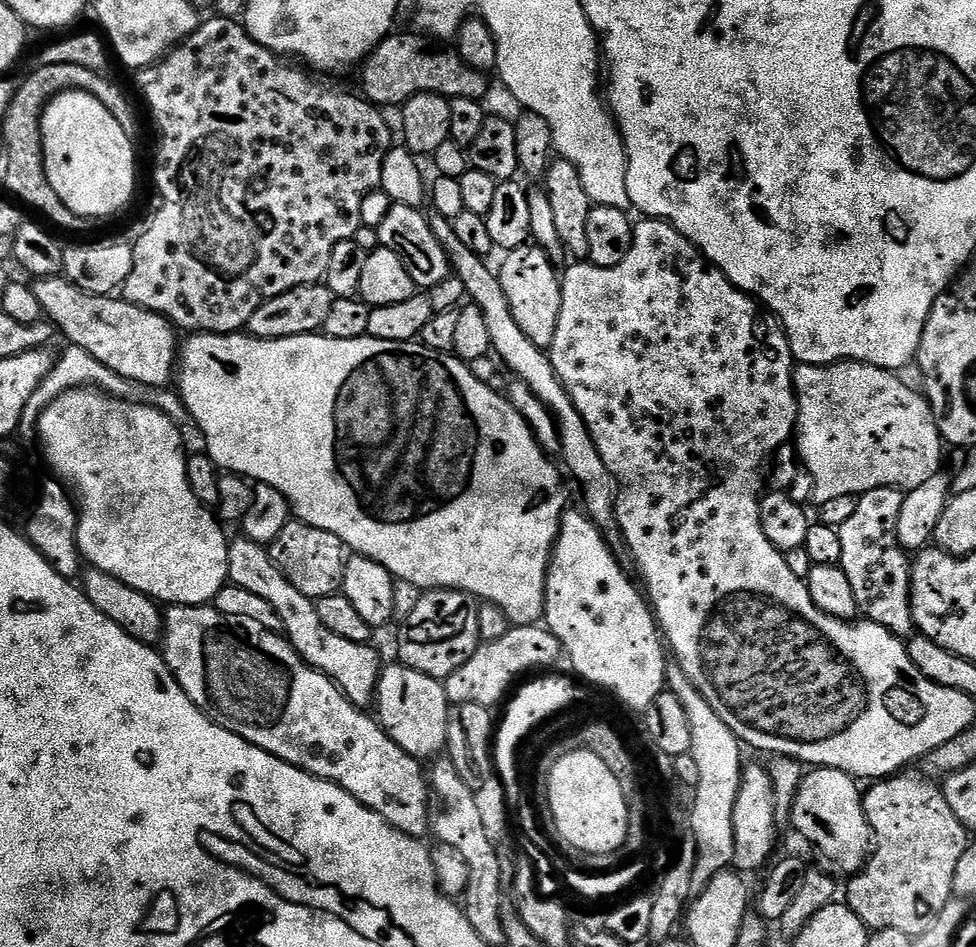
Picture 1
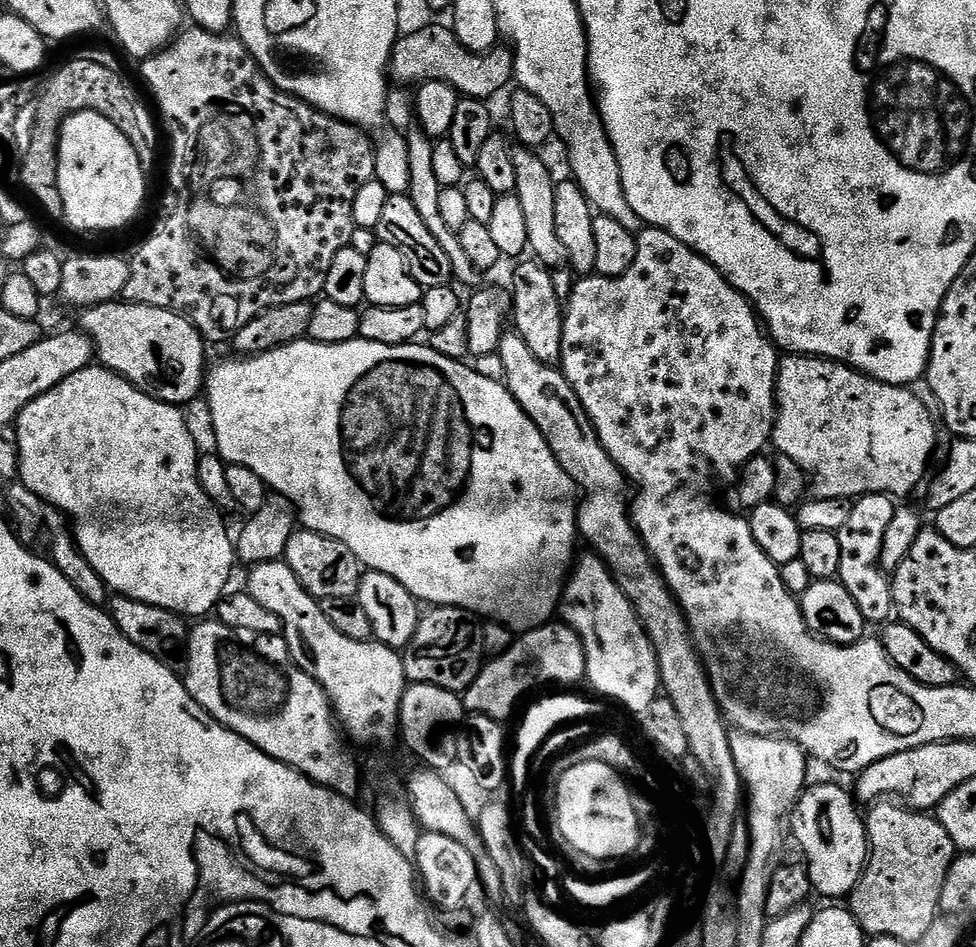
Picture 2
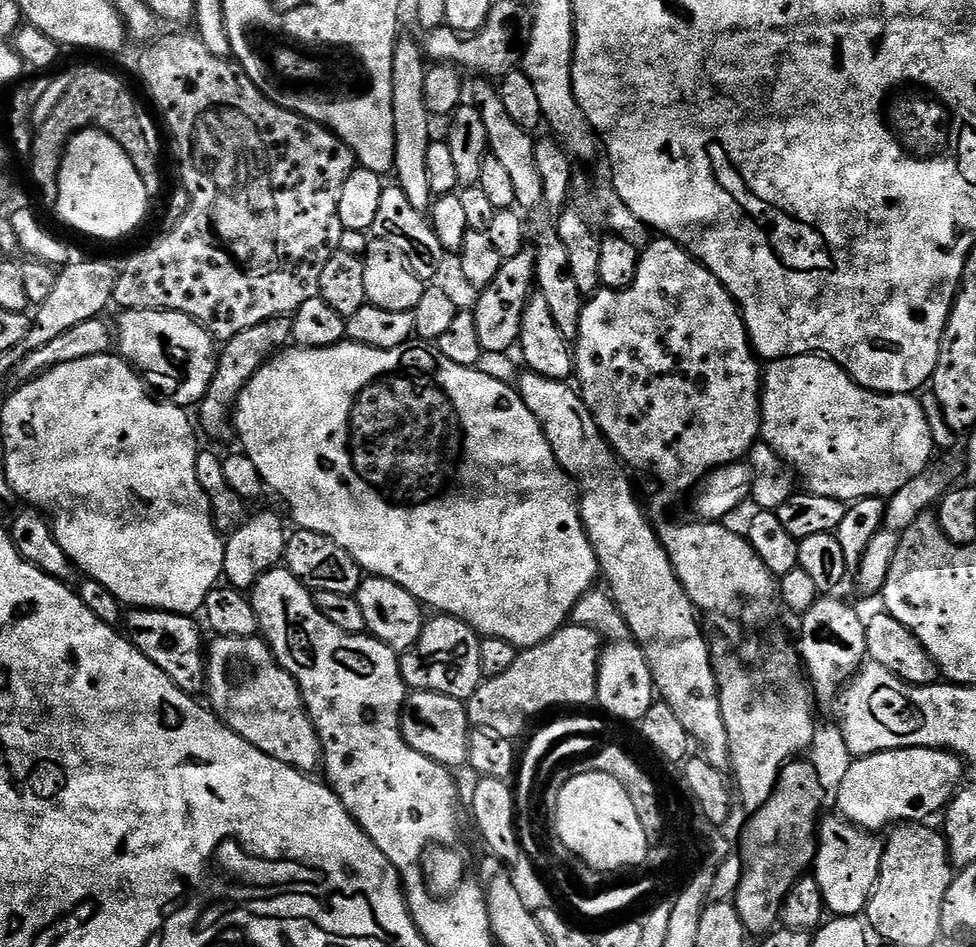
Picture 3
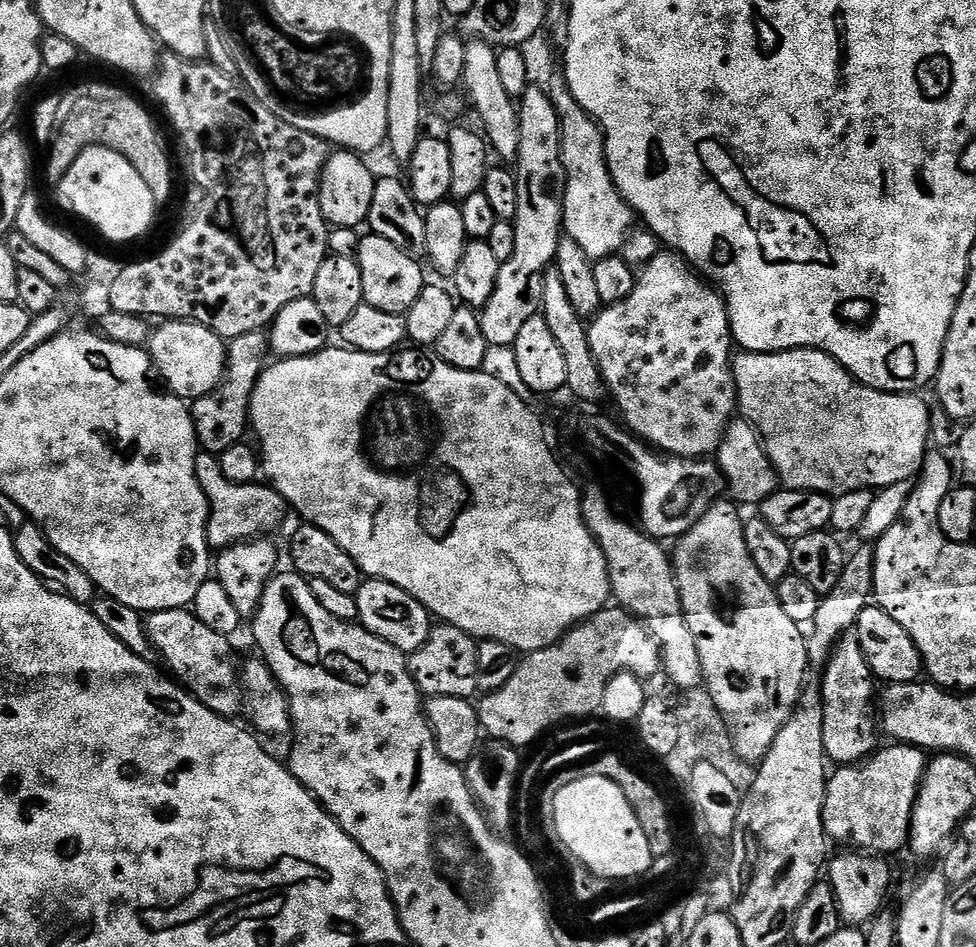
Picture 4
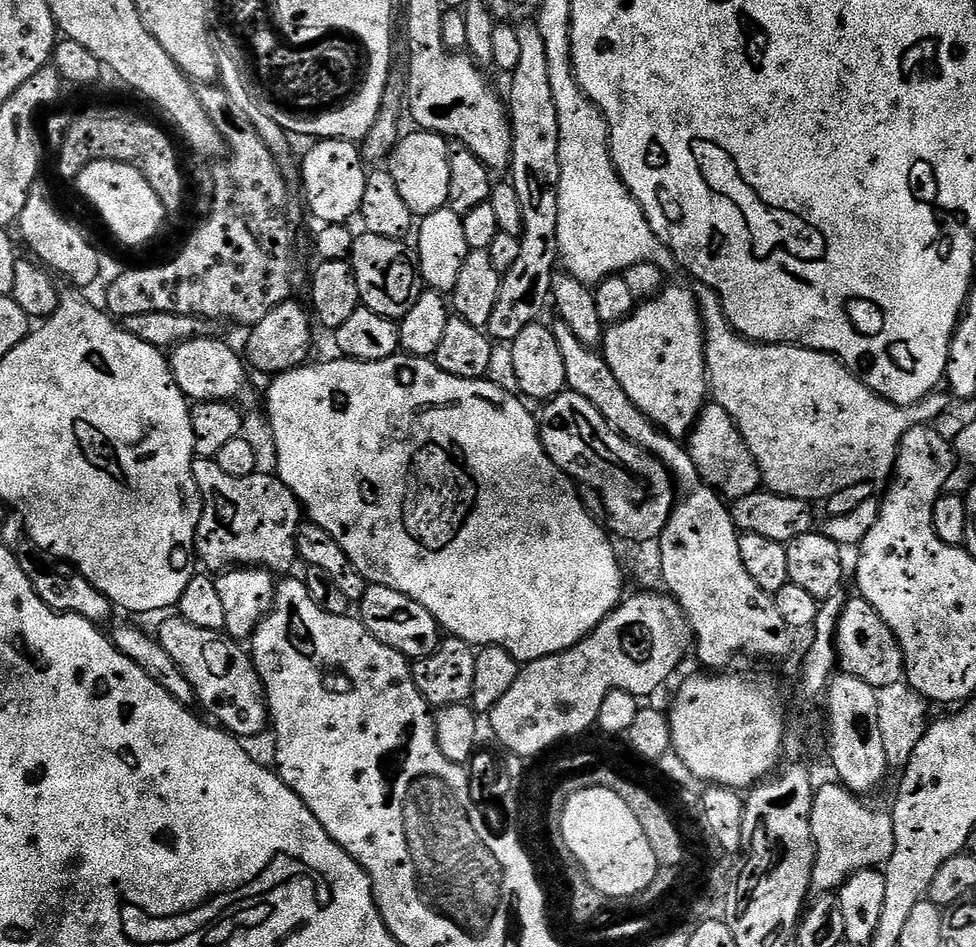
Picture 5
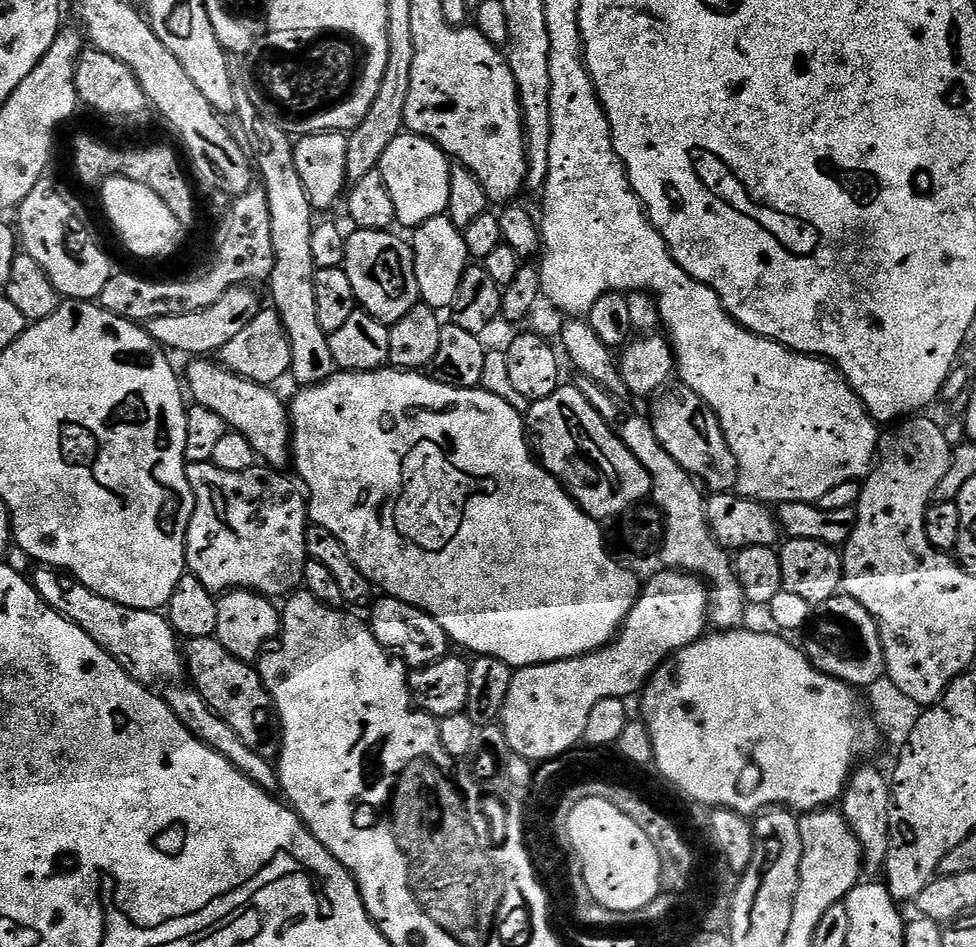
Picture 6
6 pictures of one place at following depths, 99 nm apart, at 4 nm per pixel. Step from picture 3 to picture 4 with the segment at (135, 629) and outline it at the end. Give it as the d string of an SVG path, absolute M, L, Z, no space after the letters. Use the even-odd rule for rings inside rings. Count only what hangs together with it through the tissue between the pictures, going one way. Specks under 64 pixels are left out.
M171 608L151 613L144 620L144 631L147 632L159 659L168 663L167 671L196 697L198 703L225 718L235 717L235 712L241 711L238 660L236 664L236 656L232 653L233 641L229 637L210 630L210 626L203 624L195 612L188 608Z

